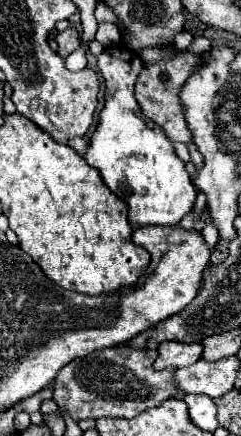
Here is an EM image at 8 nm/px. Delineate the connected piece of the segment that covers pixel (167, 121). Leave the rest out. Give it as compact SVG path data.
M179 54L167 62L159 62L159 64L151 64L151 66L145 66L137 78L137 84L135 84L135 98L143 110L143 114L153 120L157 126L163 128L163 132L167 134L169 140L173 142L191 142L191 134L187 130L187 124L185 124L185 116L183 116L183 110L181 110L181 104L179 104L179 90L183 86L183 82L187 80L187 76L193 72L193 68L197 64L203 62L207 54Z

